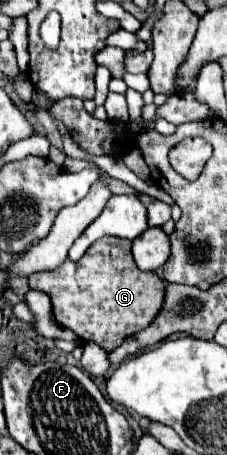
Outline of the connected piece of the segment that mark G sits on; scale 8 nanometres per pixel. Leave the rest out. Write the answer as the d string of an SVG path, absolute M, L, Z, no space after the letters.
M104 236L98 242L94 242L78 262L66 260L62 266L58 266L58 270L36 272L28 278L32 290L40 290L50 296L54 318L62 328L72 330L84 342L96 342L106 352L118 348L126 338L134 336L138 330L148 328L164 304L164 282L158 278L156 272L138 270L130 246L132 246L130 240Z

